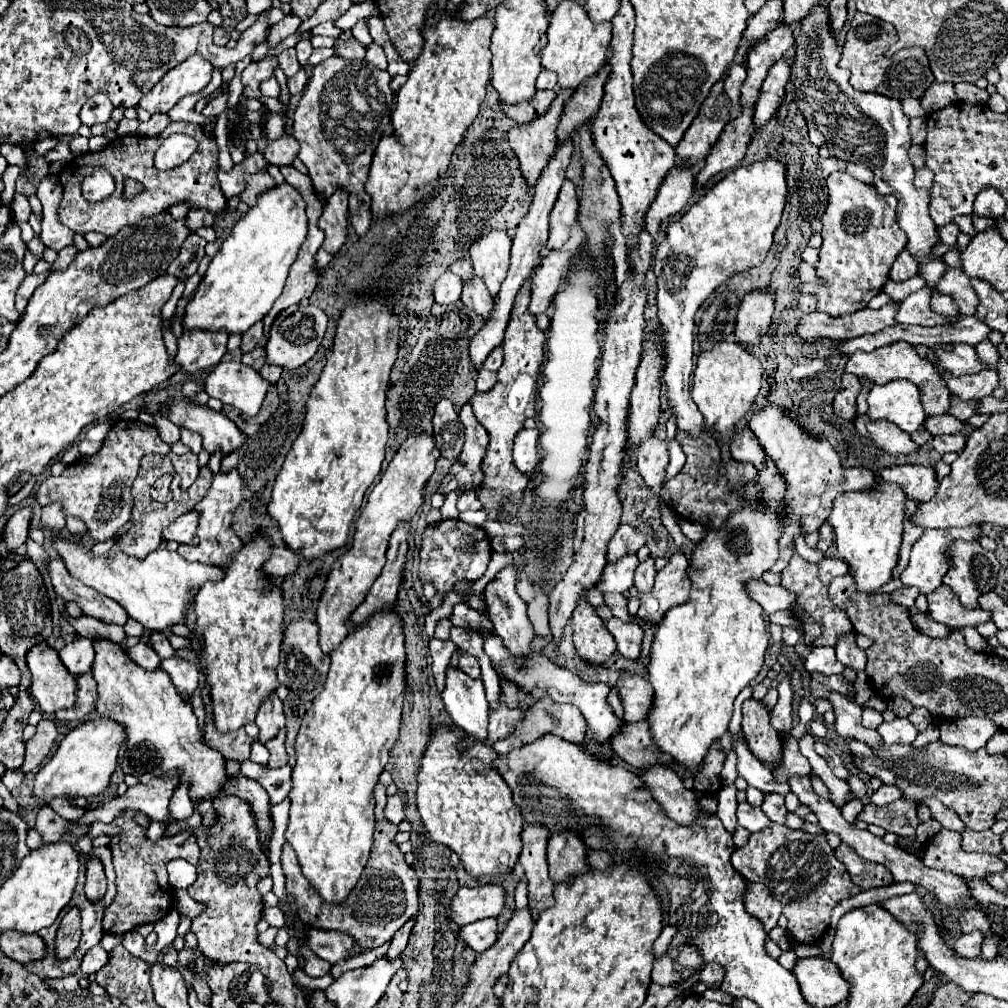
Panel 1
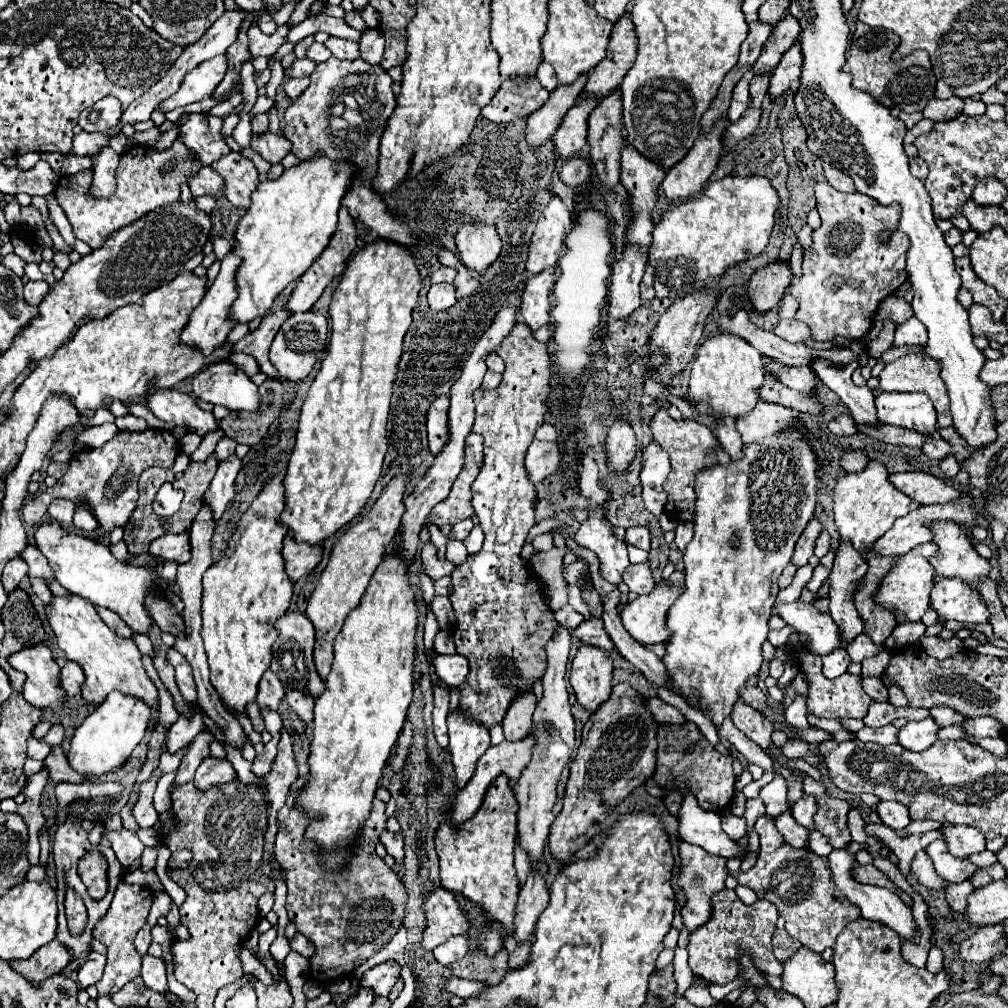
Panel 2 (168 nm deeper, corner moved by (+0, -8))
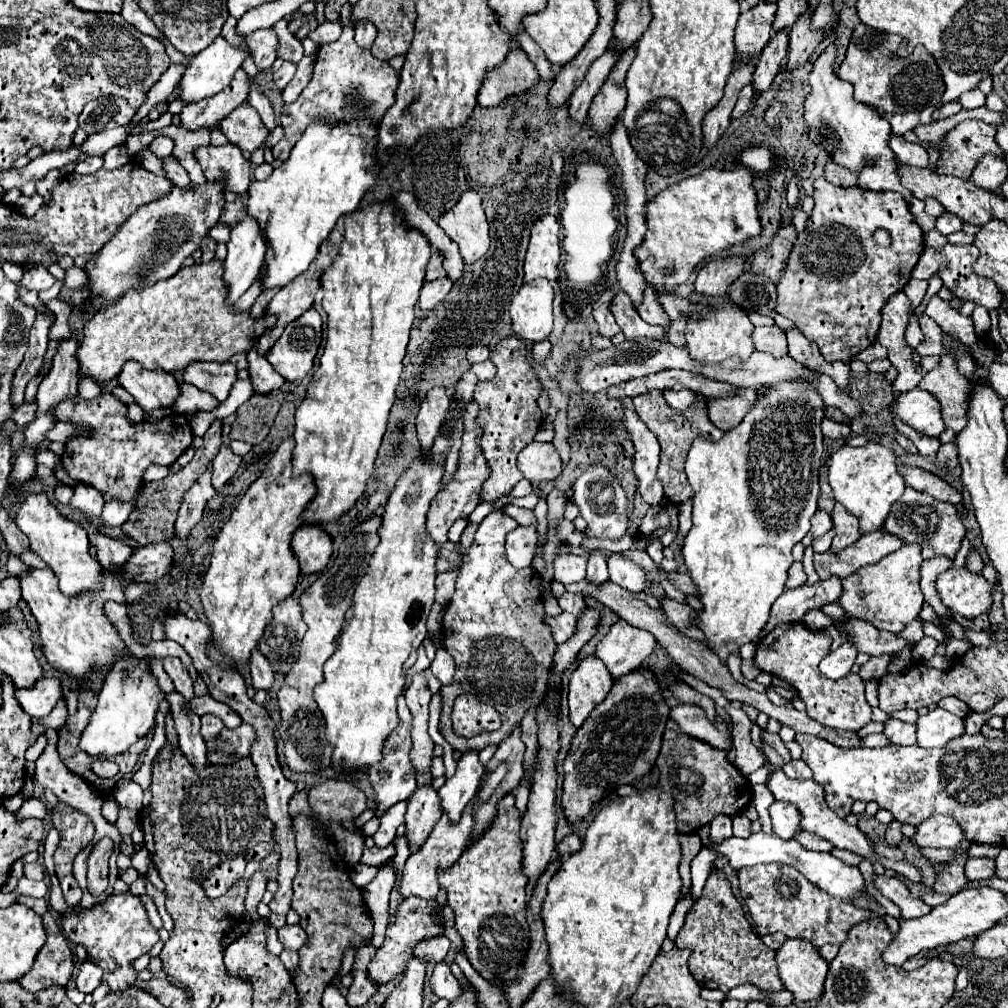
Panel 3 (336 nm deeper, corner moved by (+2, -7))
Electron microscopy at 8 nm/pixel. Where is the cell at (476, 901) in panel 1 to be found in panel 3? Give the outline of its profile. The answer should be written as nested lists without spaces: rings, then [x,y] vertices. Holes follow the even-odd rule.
[[[407,897],[395,911],[395,921],[387,927],[385,933],[385,941],[383,945],[377,949],[375,957],[371,959],[369,967],[367,967],[367,977],[375,983],[375,985],[383,985],[387,981],[391,981],[393,977],[401,975],[409,963],[409,959],[413,957],[413,947],[421,941],[421,939],[429,939],[429,937],[437,937],[443,933],[443,927],[439,927],[433,919],[431,919],[431,911],[435,907],[441,907],[435,899],[419,899],[419,897]]]

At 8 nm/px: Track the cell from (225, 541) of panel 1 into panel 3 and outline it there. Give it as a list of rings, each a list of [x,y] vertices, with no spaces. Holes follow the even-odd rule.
[[[221,445],[217,457],[213,459],[213,487],[221,489],[235,475],[239,465],[241,465],[241,457],[235,455],[231,447]]]

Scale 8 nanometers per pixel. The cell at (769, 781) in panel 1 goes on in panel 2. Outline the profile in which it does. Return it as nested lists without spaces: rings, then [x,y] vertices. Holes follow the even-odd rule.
[[[775,776],[767,786],[759,790],[763,804],[767,806],[767,816],[775,818],[787,810],[787,782],[783,776]]]

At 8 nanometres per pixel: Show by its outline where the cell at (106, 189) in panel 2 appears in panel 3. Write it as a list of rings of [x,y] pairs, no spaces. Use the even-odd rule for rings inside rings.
[[[117,145],[117,147],[109,149],[103,155],[103,159],[105,159],[105,169],[117,169],[117,167],[129,163],[131,161],[131,155],[129,155],[129,149],[125,145]]]

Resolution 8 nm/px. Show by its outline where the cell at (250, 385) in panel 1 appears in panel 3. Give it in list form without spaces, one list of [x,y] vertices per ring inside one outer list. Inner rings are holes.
[[[195,361],[183,371],[183,381],[215,395],[219,401],[225,401],[231,391],[231,385],[237,381],[237,369],[229,361],[225,363]]]

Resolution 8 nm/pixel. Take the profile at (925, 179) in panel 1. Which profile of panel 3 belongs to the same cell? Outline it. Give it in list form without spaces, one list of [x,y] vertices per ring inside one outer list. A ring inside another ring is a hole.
[[[891,135],[891,137],[889,137],[889,147],[891,147],[891,151],[895,153],[895,157],[897,157],[901,163],[915,165],[915,167],[927,167],[927,165],[929,165],[929,155],[927,155],[927,151],[925,151],[921,145],[915,145],[915,143],[905,141],[905,139],[899,137],[899,135]]]

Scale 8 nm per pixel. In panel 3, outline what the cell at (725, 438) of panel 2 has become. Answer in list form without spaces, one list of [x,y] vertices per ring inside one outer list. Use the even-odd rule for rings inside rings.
[[[681,389],[681,391],[663,391],[663,397],[667,401],[669,407],[677,409],[677,411],[687,411],[687,407],[691,407],[695,403],[695,393],[691,389]]]

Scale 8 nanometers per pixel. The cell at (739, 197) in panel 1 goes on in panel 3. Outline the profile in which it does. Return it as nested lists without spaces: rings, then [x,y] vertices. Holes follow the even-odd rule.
[[[705,169],[699,175],[677,181],[667,189],[663,189],[661,193],[657,193],[651,201],[647,201],[645,219],[647,219],[647,233],[643,237],[643,243],[635,249],[635,257],[639,257],[639,267],[641,273],[645,275],[645,281],[651,287],[667,291],[685,283],[691,277],[697,263],[701,263],[703,259],[761,233],[753,177],[751,171],[747,169],[733,169],[733,171]]]

